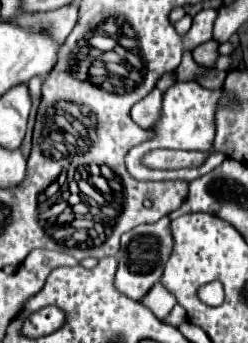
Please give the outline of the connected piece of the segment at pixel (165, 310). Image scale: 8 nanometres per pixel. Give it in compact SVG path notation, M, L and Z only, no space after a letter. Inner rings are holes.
M155 284L155 286L151 288L151 294L147 294L147 298L143 298L141 302L143 302L159 320L165 320L165 318L171 314L173 306L177 304L177 298L175 298L171 292L167 292L163 284Z

